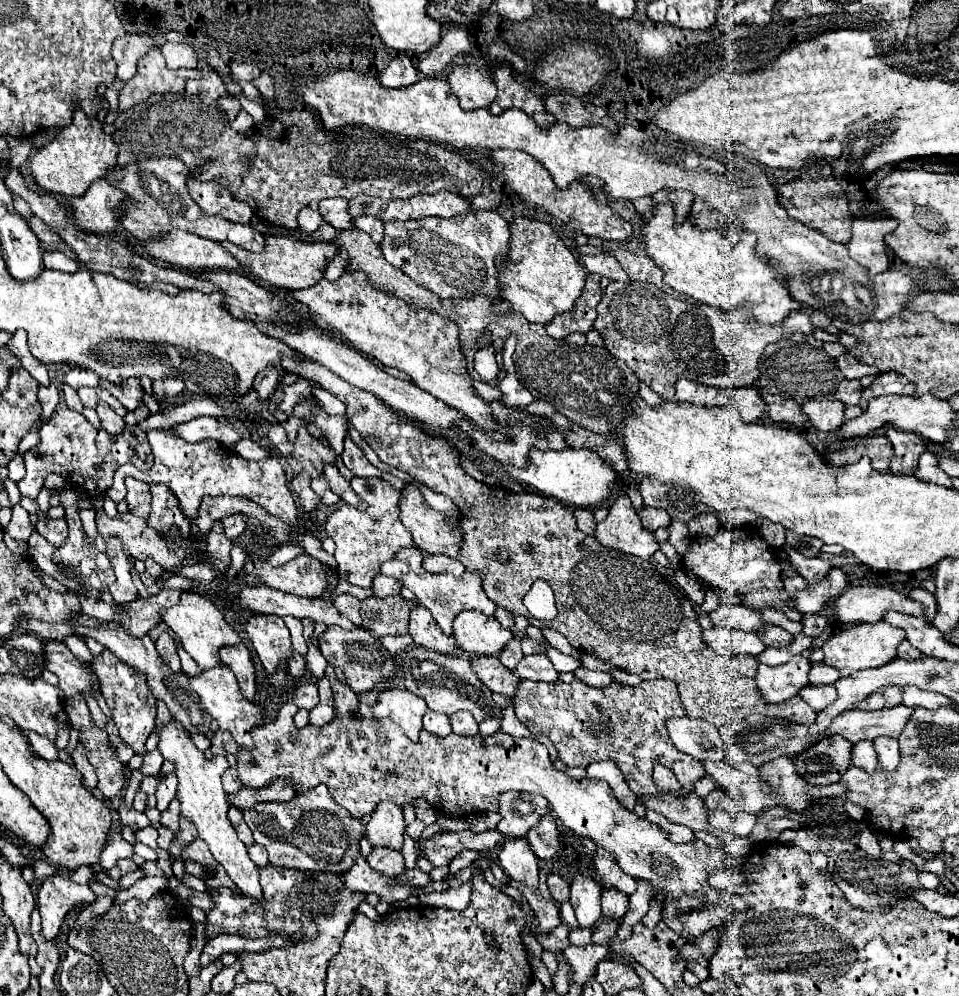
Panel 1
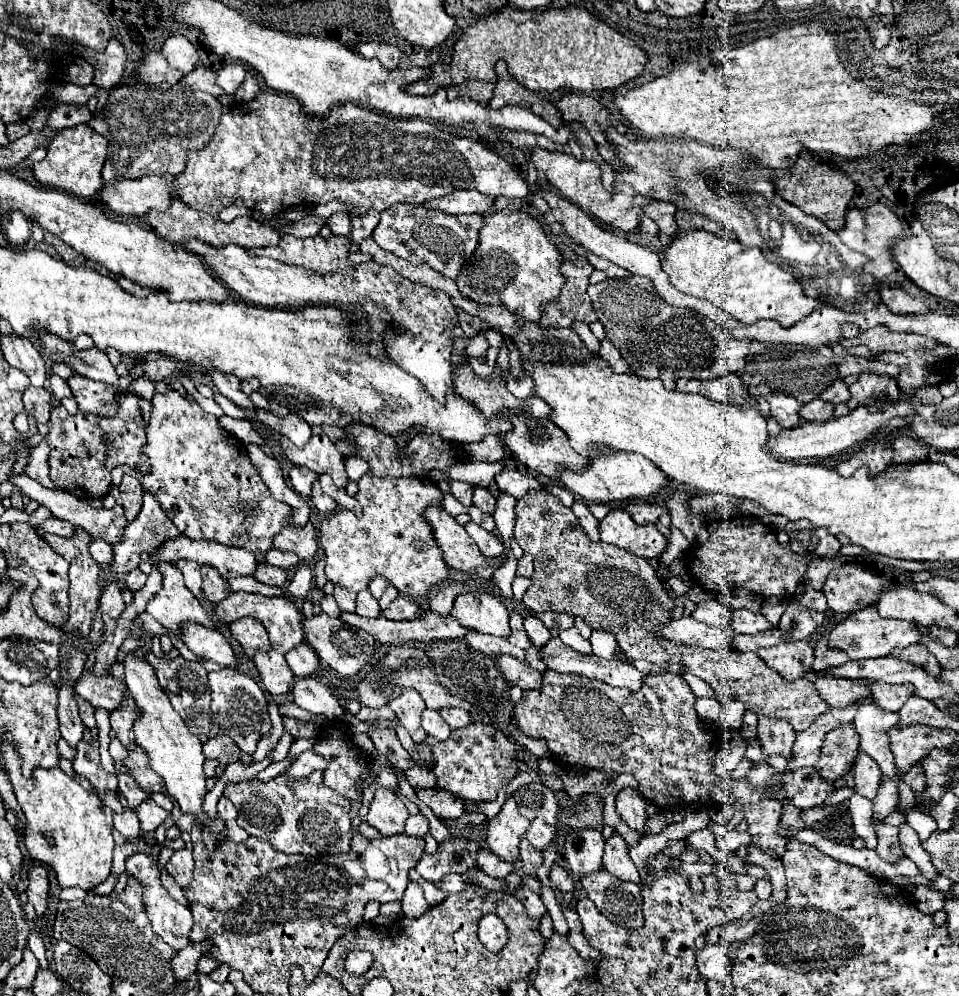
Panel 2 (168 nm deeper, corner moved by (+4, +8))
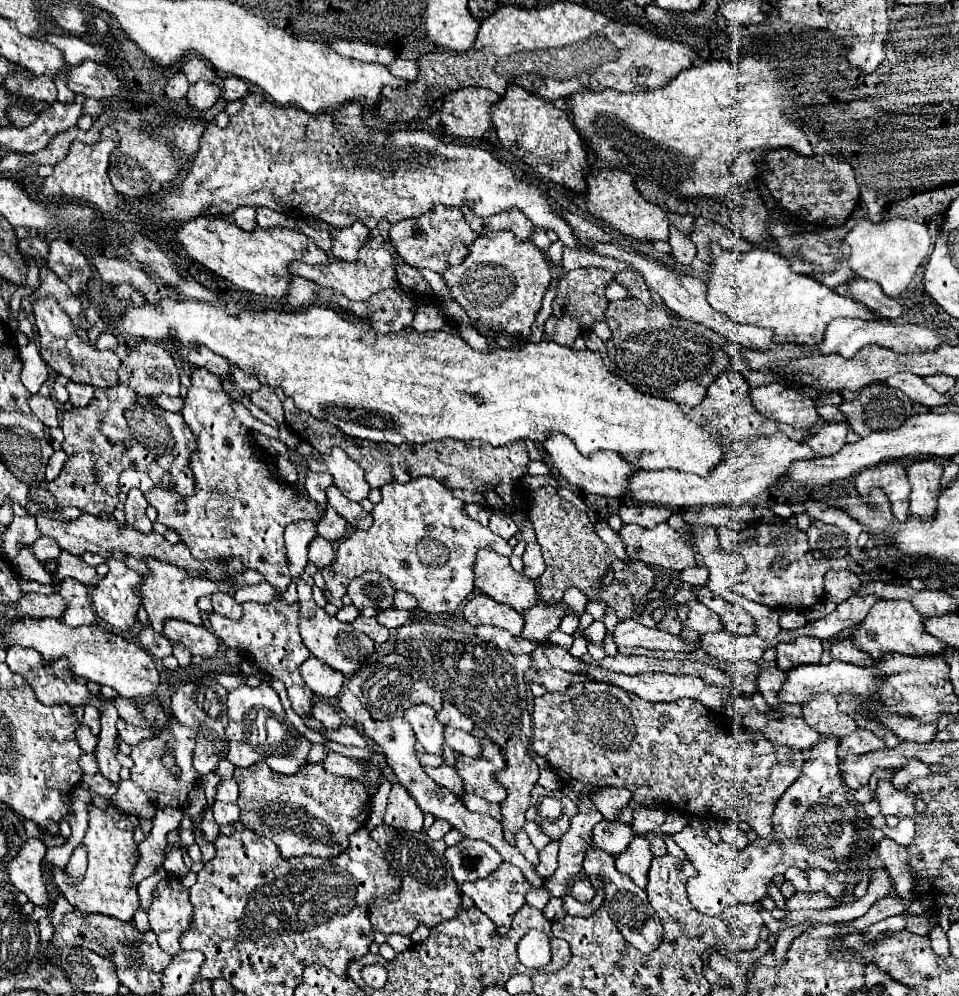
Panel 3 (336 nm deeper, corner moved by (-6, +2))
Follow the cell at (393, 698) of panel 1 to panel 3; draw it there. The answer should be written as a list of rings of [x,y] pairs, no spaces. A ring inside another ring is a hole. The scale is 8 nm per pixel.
[[[411,706],[405,710],[405,718],[411,722],[417,742],[427,754],[443,754],[443,724],[435,718],[431,706]]]

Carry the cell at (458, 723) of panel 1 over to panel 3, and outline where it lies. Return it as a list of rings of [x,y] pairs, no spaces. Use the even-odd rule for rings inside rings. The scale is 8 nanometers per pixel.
[[[445,702],[443,708],[435,714],[439,718],[439,722],[443,726],[451,726],[451,728],[459,728],[459,730],[467,730],[473,732],[473,720],[469,716],[465,716],[463,712],[459,712],[453,704]]]

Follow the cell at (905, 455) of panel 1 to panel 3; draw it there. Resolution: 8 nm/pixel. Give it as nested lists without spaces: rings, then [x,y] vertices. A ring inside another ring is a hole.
[[[917,460],[907,468],[907,478],[911,482],[911,516],[919,516],[921,520],[935,518],[941,474],[943,466],[937,460]]]

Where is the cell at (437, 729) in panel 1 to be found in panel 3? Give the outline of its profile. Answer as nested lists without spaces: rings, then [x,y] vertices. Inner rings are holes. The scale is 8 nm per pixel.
[[[445,728],[445,744],[447,744],[449,748],[453,748],[455,752],[463,754],[463,756],[475,758],[475,756],[481,754],[481,742],[479,742],[473,734],[469,734],[469,732],[465,732],[465,730]]]

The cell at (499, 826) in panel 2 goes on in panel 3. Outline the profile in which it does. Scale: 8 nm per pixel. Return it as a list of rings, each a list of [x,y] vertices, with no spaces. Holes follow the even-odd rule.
[[[413,610],[413,620],[395,630],[395,652],[409,658],[409,662],[421,670],[421,676],[443,694],[445,702],[451,702],[463,714],[471,716],[485,736],[503,750],[507,766],[495,772],[497,782],[507,790],[507,798],[501,802],[501,826],[505,840],[515,844],[515,834],[525,822],[531,788],[539,778],[539,768],[527,752],[531,738],[531,696],[527,686],[527,670],[531,668],[529,656],[515,656],[491,646],[491,642],[483,642],[459,612],[431,614],[425,610]]]

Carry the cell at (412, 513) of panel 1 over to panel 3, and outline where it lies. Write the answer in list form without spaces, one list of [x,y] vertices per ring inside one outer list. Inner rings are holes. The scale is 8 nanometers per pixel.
[[[481,550],[477,556],[475,588],[521,614],[539,602],[535,580],[515,572],[509,558],[491,550]]]

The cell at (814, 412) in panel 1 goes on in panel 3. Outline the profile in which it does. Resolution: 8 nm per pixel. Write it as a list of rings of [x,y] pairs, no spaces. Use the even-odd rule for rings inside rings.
[[[825,422],[807,440],[807,444],[811,446],[811,450],[815,450],[817,456],[829,456],[829,454],[839,452],[847,444],[845,436],[847,436],[847,424],[845,422],[839,422],[839,424]]]

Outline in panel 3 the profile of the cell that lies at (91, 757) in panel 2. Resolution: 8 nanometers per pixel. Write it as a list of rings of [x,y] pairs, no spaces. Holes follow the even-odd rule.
[[[85,774],[85,776],[83,776],[83,782],[89,784],[89,790],[91,790],[91,792],[101,794],[101,796],[107,796],[107,798],[117,792],[117,786],[113,786],[103,774],[95,774],[95,776]]]

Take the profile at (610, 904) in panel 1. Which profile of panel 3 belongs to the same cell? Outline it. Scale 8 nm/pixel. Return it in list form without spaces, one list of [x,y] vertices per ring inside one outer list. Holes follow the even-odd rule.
[[[589,846],[585,852],[585,862],[583,862],[583,870],[585,874],[595,874],[605,882],[605,900],[603,906],[609,910],[611,920],[615,922],[615,926],[619,928],[619,932],[623,934],[623,938],[633,944],[635,948],[639,948],[641,952],[649,952],[655,950],[661,942],[661,920],[655,914],[655,910],[651,908],[645,890],[641,890],[639,886],[635,886],[623,872],[619,872],[615,868],[615,856],[597,850],[597,846]]]

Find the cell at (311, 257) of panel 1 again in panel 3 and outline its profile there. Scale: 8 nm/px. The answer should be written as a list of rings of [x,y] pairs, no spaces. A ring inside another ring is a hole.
[[[373,238],[361,248],[361,258],[357,262],[343,262],[337,258],[333,258],[331,264],[327,264],[327,266],[309,266],[309,264],[301,264],[301,262],[293,262],[289,266],[289,272],[295,276],[301,276],[301,278],[307,278],[311,282],[317,282],[325,288],[339,290],[343,296],[347,296],[353,302],[365,302],[371,296],[375,296],[383,290],[389,290],[397,284],[397,272],[395,272],[397,262],[399,262],[399,254],[393,248],[391,240]]]

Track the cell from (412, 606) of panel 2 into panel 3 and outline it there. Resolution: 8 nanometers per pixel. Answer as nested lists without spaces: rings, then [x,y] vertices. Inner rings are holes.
[[[387,608],[387,610],[381,610],[375,618],[377,618],[377,622],[383,624],[385,628],[397,630],[399,626],[403,626],[405,622],[411,620],[411,612],[409,612],[409,610],[399,610],[399,608]]]

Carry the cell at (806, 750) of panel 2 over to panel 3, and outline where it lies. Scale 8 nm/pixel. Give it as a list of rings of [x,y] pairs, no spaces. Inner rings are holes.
[[[827,736],[811,750],[811,758],[803,764],[801,776],[795,784],[791,784],[791,788],[785,790],[779,804],[775,804],[773,838],[755,838],[745,848],[735,848],[725,842],[715,844],[719,840],[718,831],[709,827],[705,836],[699,828],[699,820],[691,820],[687,828],[673,834],[673,840],[697,868],[697,876],[687,882],[687,894],[699,912],[717,916],[729,906],[761,902],[769,896],[769,890],[765,888],[771,886],[773,878],[777,874],[785,874],[791,866],[803,872],[821,868],[835,876],[841,884],[851,882],[847,862],[859,842],[855,826],[859,812],[847,798],[841,774],[837,770],[837,750],[833,750],[835,742],[837,738]]]

